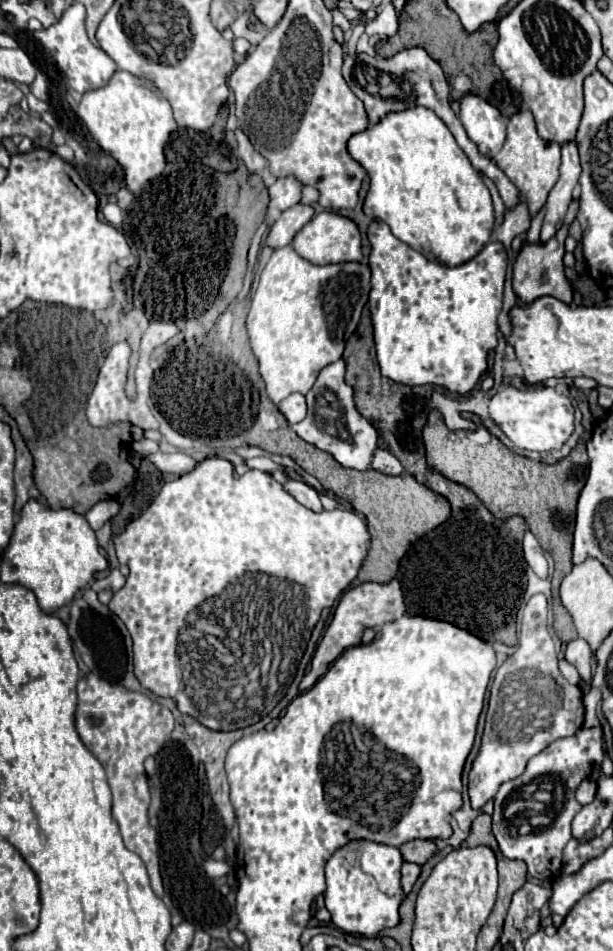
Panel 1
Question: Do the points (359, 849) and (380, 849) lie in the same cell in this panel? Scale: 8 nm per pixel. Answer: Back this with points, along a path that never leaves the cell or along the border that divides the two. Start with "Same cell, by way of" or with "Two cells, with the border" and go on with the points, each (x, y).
Same cell, by way of (369, 849)

